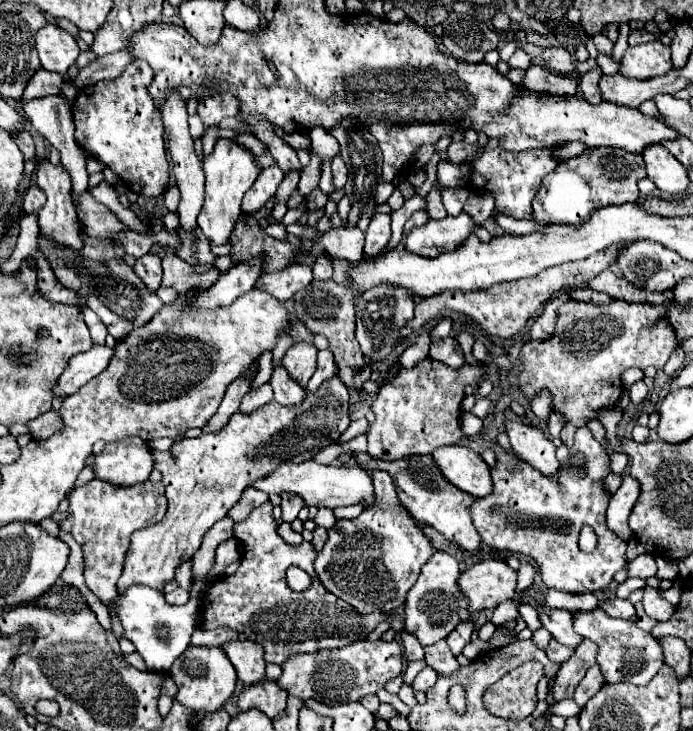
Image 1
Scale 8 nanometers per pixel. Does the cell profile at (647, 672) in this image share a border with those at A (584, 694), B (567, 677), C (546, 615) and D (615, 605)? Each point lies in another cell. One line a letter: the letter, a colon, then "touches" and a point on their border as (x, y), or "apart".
A: touches (600, 672)
B: touches (596, 645)
C: touches (574, 628)
D: touches (614, 617)

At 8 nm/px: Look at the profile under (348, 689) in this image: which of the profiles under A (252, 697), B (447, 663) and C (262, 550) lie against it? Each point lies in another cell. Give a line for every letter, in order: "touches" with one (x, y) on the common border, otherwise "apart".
A: touches (282, 687)
B: apart
C: touches (323, 649)

